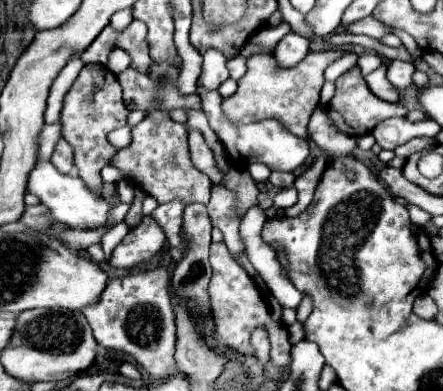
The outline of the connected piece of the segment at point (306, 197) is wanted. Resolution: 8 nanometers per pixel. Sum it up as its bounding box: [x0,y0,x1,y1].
[284,155,324,217]

